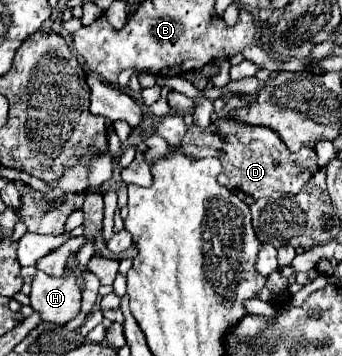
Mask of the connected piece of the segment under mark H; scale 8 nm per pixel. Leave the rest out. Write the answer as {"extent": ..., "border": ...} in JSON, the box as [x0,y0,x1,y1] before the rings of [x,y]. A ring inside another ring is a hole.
{"extent":[29,271,81,327],"border":[[[37,271],[29,299],[43,323],[65,327],[81,307],[81,277],[73,271],[65,271],[65,277],[47,277]]]}

